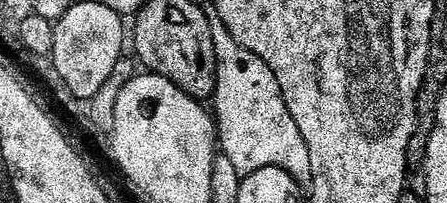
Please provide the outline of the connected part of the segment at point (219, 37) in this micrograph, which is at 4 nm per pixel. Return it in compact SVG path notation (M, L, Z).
M215 18L211 22L210 32L218 54L218 89L212 96L212 104L214 103L215 109L218 110L216 122L220 128L220 139L224 144L224 151L242 151L242 155L254 155L254 151L258 151L258 163L267 163L269 167L282 167L298 181L309 180L312 175L310 150L284 101L276 77L260 57L241 47L230 36L222 19Z

